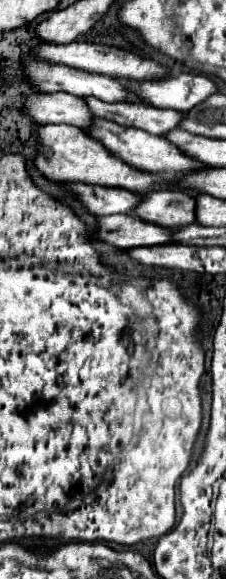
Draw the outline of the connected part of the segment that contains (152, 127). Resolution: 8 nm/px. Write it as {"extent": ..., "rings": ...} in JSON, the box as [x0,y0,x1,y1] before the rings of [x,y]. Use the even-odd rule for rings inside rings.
{"extent":[83,96,183,136],"rings":[[[87,96],[83,100],[97,118],[109,118],[117,124],[141,128],[141,130],[157,134],[157,136],[177,128],[179,120],[183,116],[177,110],[163,110],[163,108],[155,108],[155,106],[149,106],[143,102],[131,102],[131,100],[101,102],[99,98],[91,98],[91,96]]]}

